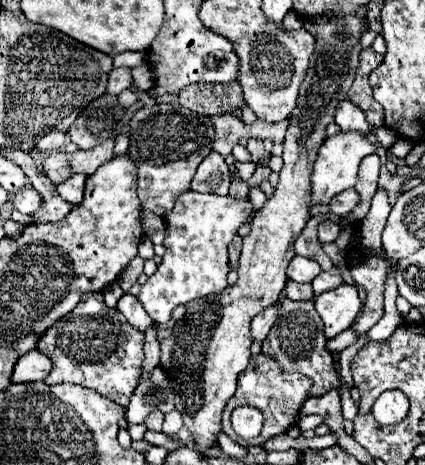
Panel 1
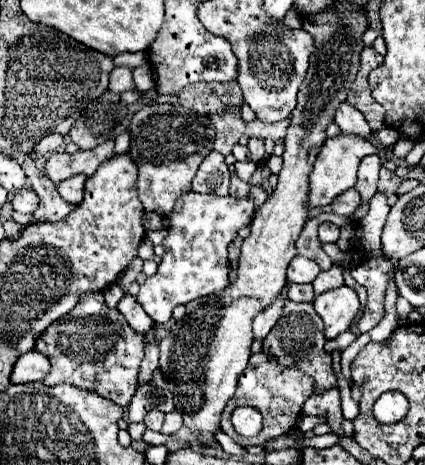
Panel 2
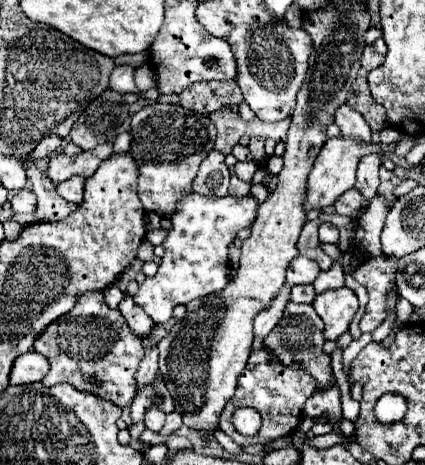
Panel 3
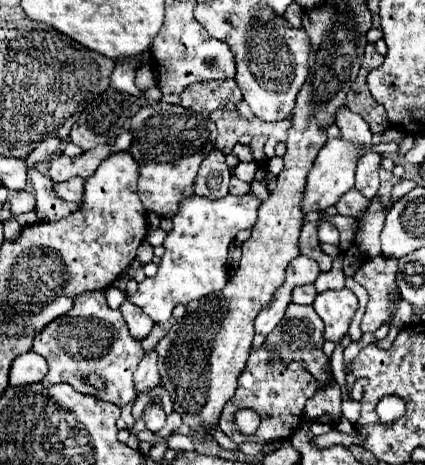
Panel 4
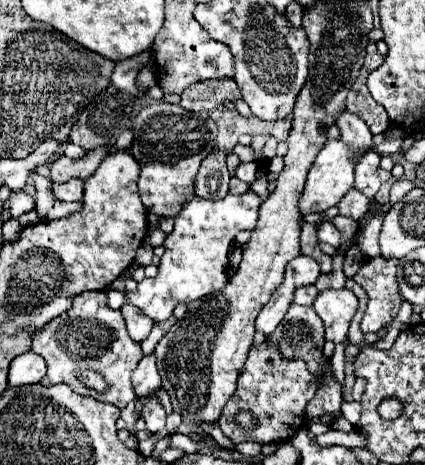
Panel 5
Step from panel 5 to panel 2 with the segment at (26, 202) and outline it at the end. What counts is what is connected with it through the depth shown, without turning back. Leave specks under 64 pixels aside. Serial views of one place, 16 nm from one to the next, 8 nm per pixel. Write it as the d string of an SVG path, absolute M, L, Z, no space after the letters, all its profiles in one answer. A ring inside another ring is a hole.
M22 188L20 192L16 192L12 196L12 208L16 212L30 212L32 214L38 208L38 196L36 196L36 192L30 190L30 188Z

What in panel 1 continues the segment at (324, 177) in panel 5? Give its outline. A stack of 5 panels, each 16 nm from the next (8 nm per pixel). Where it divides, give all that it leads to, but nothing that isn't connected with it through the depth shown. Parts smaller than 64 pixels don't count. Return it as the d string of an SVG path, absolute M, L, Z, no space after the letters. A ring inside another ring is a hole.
M336 134L326 138L326 142L322 144L318 158L314 162L314 170L310 176L312 182L312 206L316 204L328 204L336 194L352 188L356 184L356 174L358 174L358 166L360 160L368 154L376 152L376 146L372 146L364 136L356 136L356 134Z

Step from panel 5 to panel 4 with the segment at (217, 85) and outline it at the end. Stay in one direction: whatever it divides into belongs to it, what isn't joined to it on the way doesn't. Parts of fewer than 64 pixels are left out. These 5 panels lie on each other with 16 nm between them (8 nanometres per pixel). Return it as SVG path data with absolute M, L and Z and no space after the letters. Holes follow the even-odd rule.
M208 80L188 86L180 94L180 106L194 112L212 112L226 104L236 104L242 100L240 88L234 80Z

